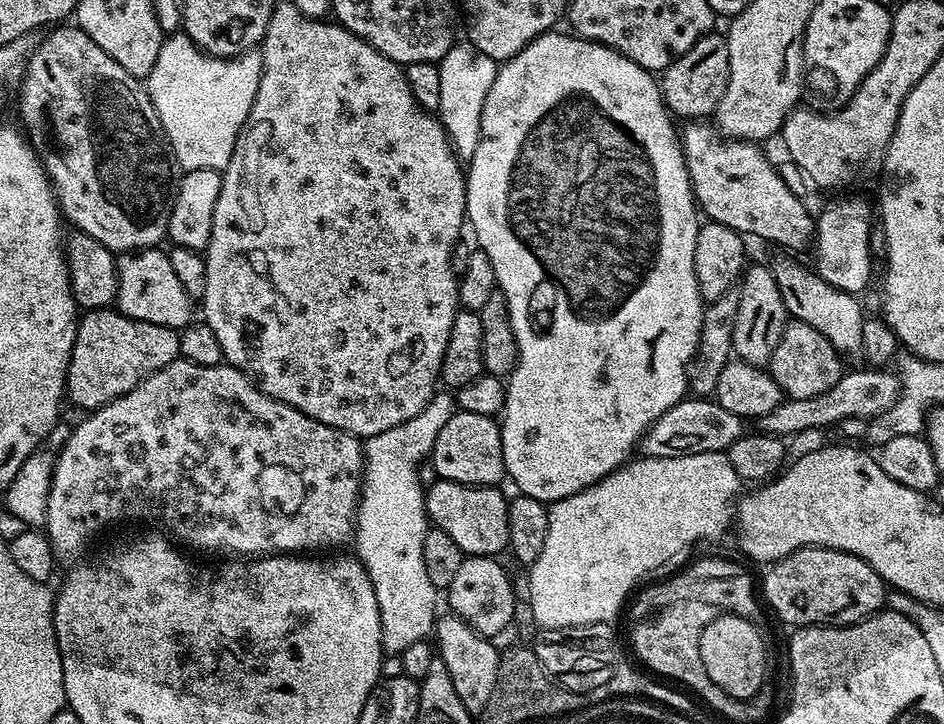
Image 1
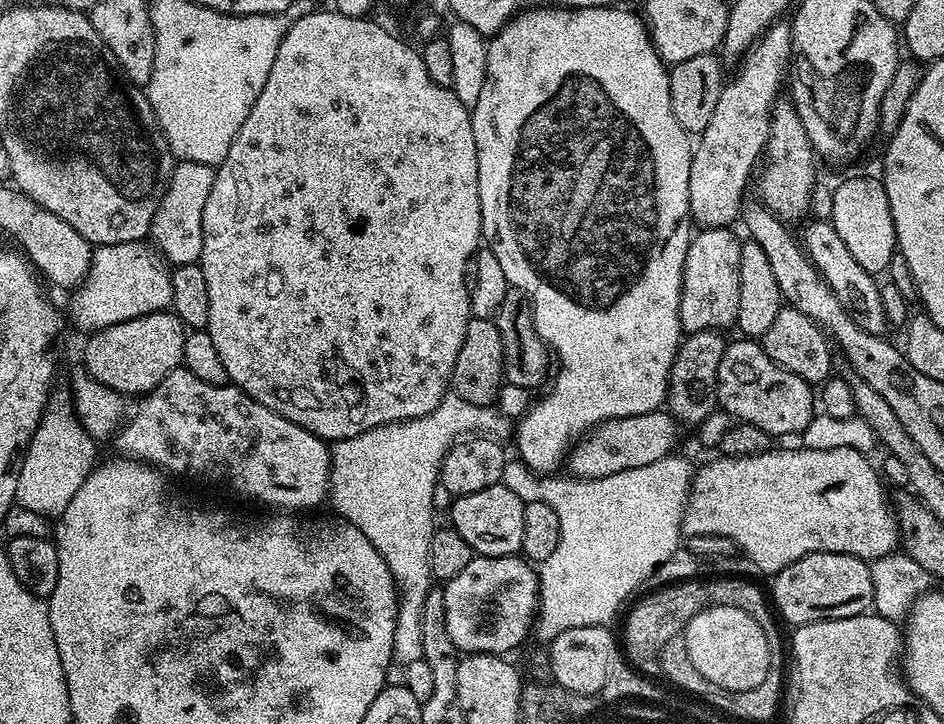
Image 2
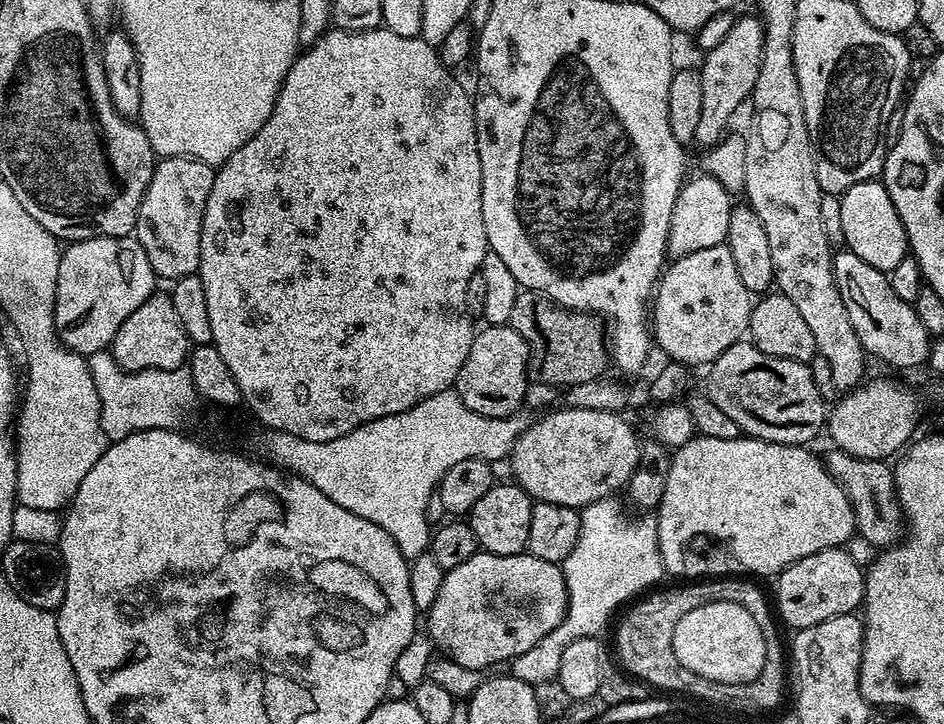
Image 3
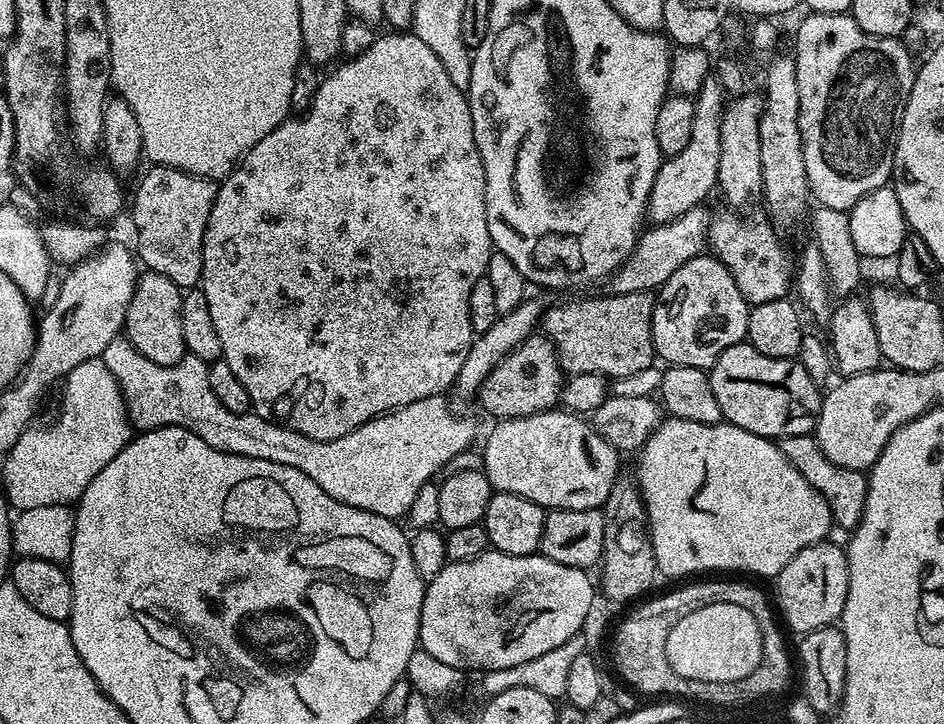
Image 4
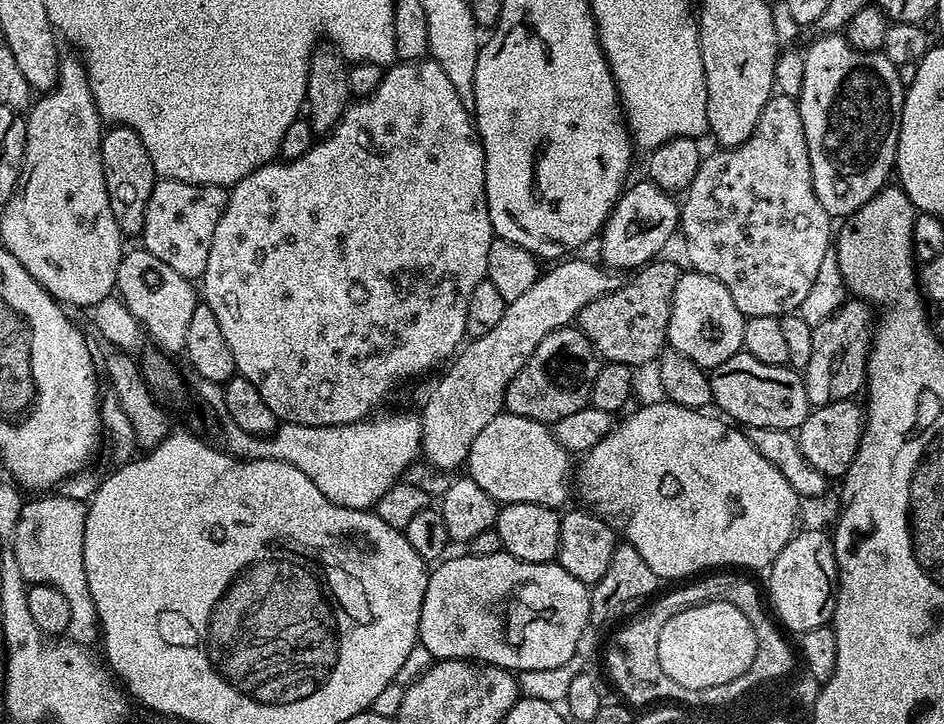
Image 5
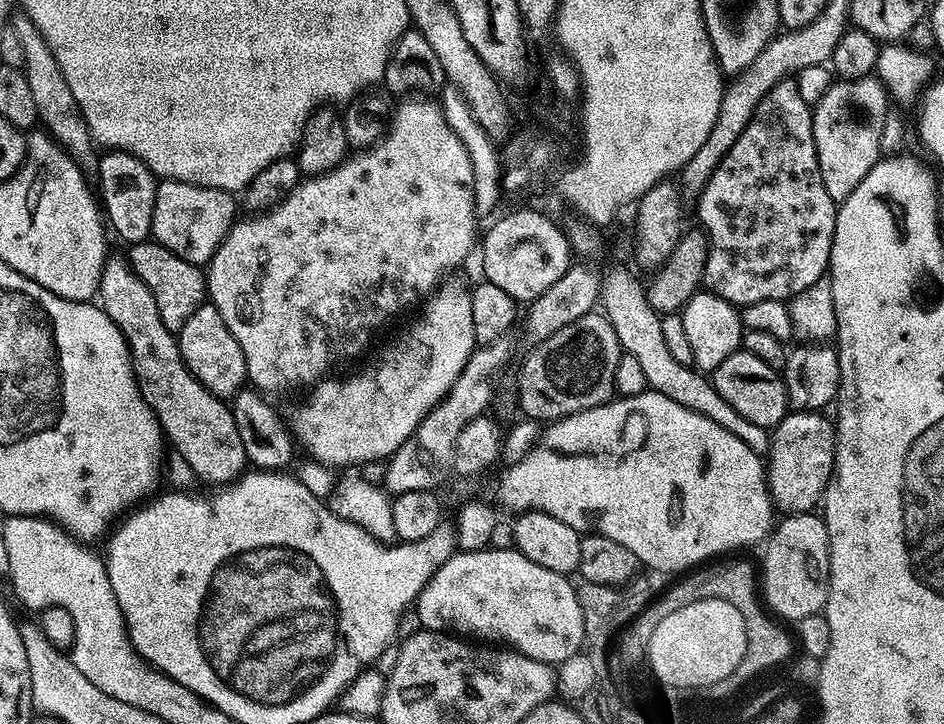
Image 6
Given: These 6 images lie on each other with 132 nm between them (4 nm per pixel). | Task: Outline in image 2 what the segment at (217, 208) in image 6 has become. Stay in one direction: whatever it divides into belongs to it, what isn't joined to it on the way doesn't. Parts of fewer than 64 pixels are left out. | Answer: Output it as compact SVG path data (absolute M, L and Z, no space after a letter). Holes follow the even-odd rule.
M189 160L173 163L172 177L154 214L150 233L155 251L169 265L195 264L199 261L202 254L202 210L206 210L206 198L210 198L210 186L214 186L215 177L216 168L211 164Z

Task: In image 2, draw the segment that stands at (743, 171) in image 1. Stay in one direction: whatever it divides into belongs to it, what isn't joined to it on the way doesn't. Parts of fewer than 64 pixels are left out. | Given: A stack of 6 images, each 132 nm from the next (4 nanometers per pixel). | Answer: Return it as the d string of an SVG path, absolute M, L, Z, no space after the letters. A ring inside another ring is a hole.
M812 218L804 226L802 248L825 283L832 288L834 294L852 313L858 326L865 328L872 335L884 336L887 333L886 330L889 331L890 325L888 315L885 314L882 306L877 277L871 272L862 270L862 266L858 266L858 262L854 262L854 256L850 254L850 250L846 250L846 242L842 242L842 238L838 238L838 230L834 230L831 220Z

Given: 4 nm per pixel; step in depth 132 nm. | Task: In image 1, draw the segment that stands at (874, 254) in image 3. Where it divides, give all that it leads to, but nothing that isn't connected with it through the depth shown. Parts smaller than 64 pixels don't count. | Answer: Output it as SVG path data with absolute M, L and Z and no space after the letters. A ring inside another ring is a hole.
M844 194L841 200L829 199L822 214L814 220L814 249L816 264L814 271L830 286L840 291L860 294L872 280L872 251L870 250L870 230L874 227L874 208L860 196Z

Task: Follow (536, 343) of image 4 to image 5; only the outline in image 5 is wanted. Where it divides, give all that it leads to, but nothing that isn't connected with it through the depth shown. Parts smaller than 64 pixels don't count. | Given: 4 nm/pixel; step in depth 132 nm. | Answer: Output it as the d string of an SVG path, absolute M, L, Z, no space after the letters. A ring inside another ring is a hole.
M558 327L542 338L529 360L509 382L503 407L522 418L553 426L566 415L589 407L591 390L601 367L596 347L579 327Z

